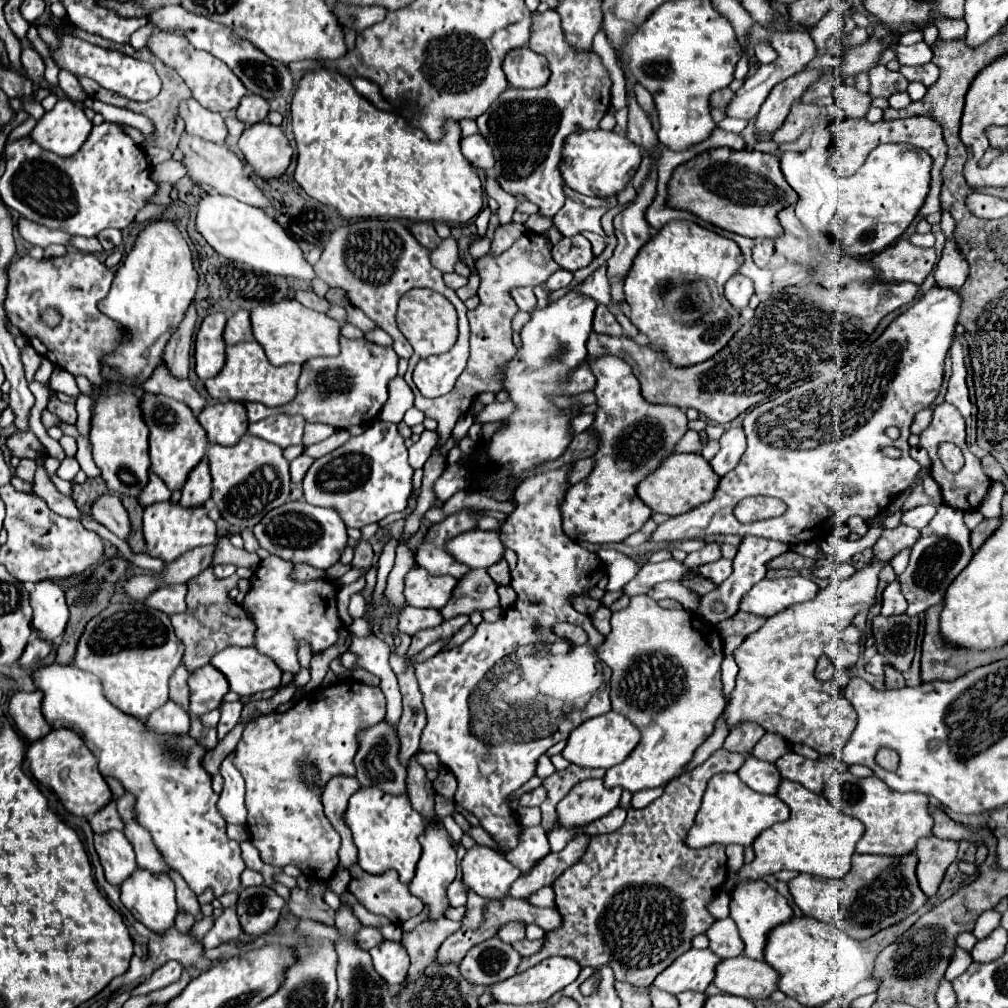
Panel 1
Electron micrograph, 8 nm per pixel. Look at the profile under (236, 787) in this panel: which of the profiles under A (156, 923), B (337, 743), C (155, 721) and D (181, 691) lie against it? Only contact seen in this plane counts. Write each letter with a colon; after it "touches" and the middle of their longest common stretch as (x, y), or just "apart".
A: apart
B: touches (244, 787)
C: apart
D: apart

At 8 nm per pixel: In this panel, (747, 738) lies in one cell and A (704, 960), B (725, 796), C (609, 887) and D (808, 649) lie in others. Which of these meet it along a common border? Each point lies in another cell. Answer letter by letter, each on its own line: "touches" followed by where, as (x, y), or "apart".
A: apart
B: apart
C: touches (734, 752)
D: touches (748, 722)

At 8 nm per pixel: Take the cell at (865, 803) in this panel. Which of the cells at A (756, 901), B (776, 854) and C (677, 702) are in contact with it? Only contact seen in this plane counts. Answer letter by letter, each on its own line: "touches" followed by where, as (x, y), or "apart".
A: apart
B: touches (847, 815)
C: apart

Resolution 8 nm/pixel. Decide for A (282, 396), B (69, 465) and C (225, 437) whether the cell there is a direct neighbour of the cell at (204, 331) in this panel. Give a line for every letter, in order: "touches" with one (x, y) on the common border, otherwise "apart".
A: touches (221, 368)
B: apart
C: apart

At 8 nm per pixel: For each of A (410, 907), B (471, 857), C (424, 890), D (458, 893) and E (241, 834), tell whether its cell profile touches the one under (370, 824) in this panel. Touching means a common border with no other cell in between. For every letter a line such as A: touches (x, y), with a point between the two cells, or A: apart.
A: touches (382, 873)
B: apart
C: touches (421, 853)
D: apart
E: apart

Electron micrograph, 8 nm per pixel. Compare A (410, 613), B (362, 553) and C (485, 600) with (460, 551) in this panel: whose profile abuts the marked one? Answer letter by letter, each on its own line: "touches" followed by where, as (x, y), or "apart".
A: apart
B: apart
C: touches (478, 568)

